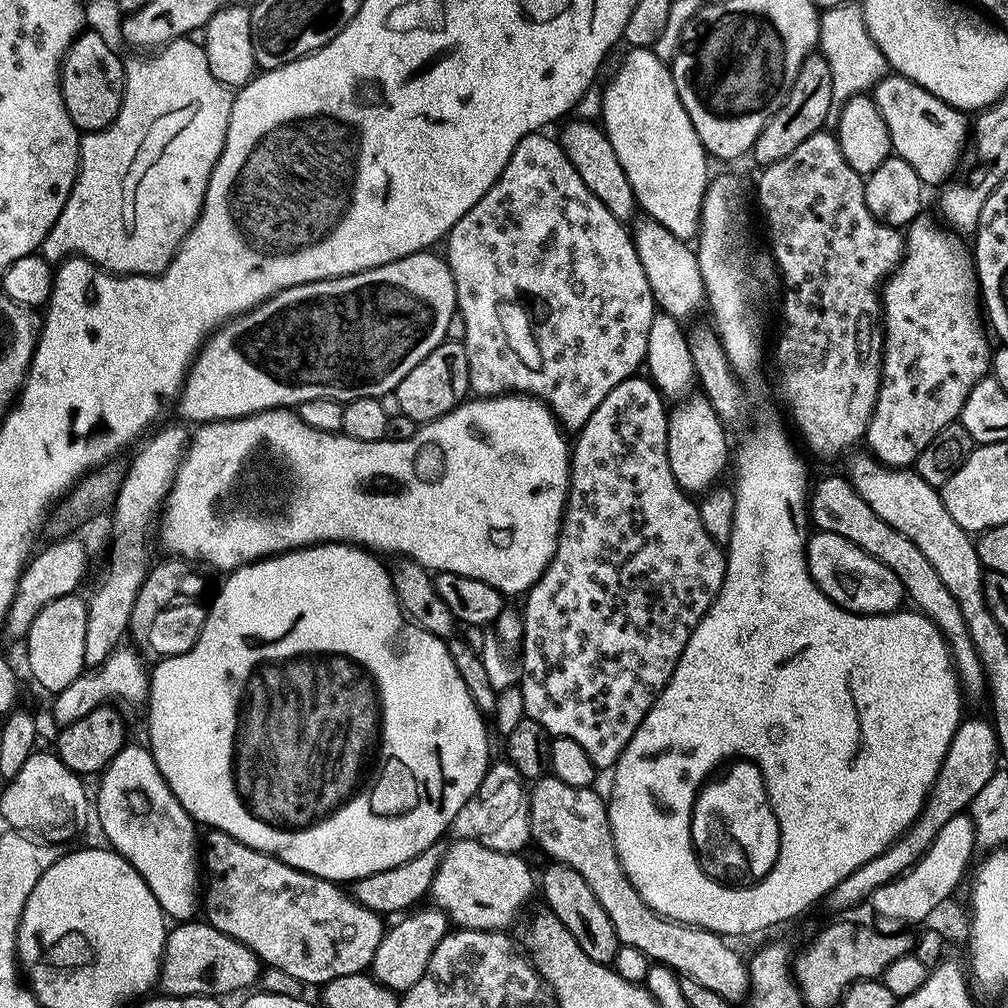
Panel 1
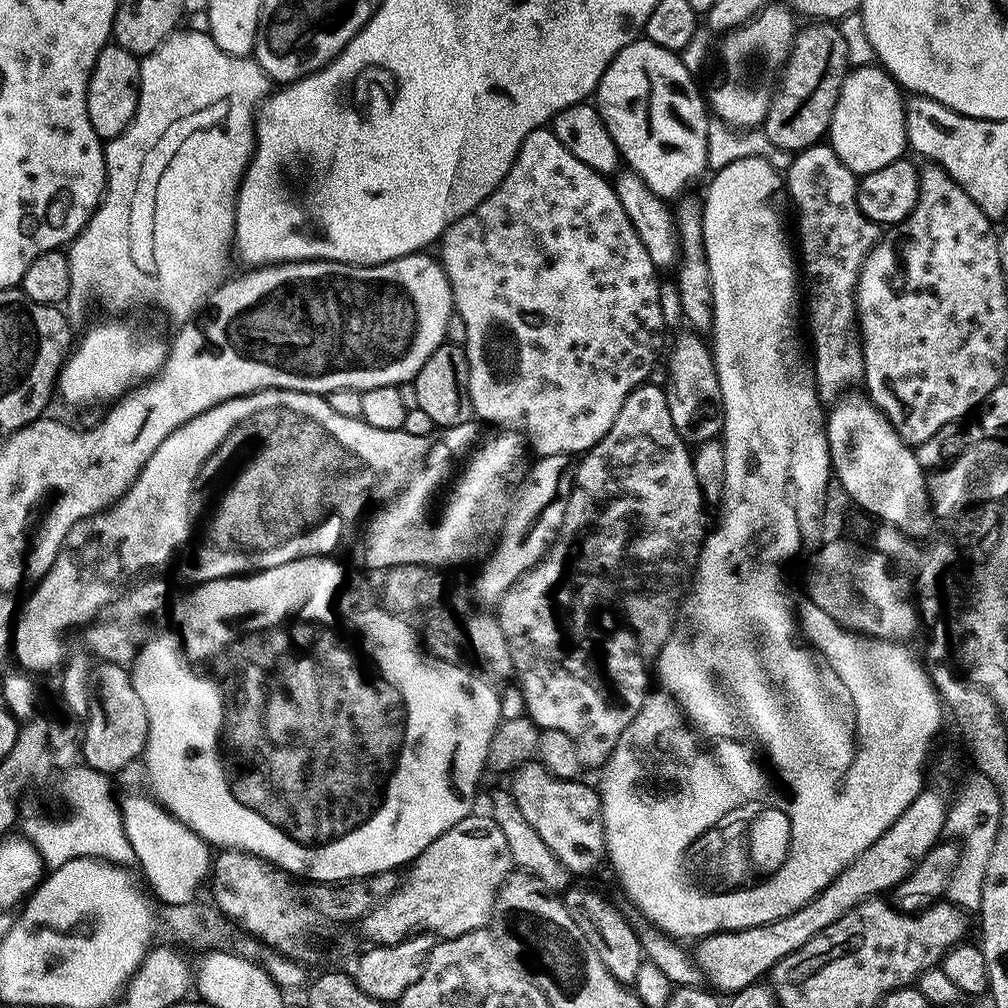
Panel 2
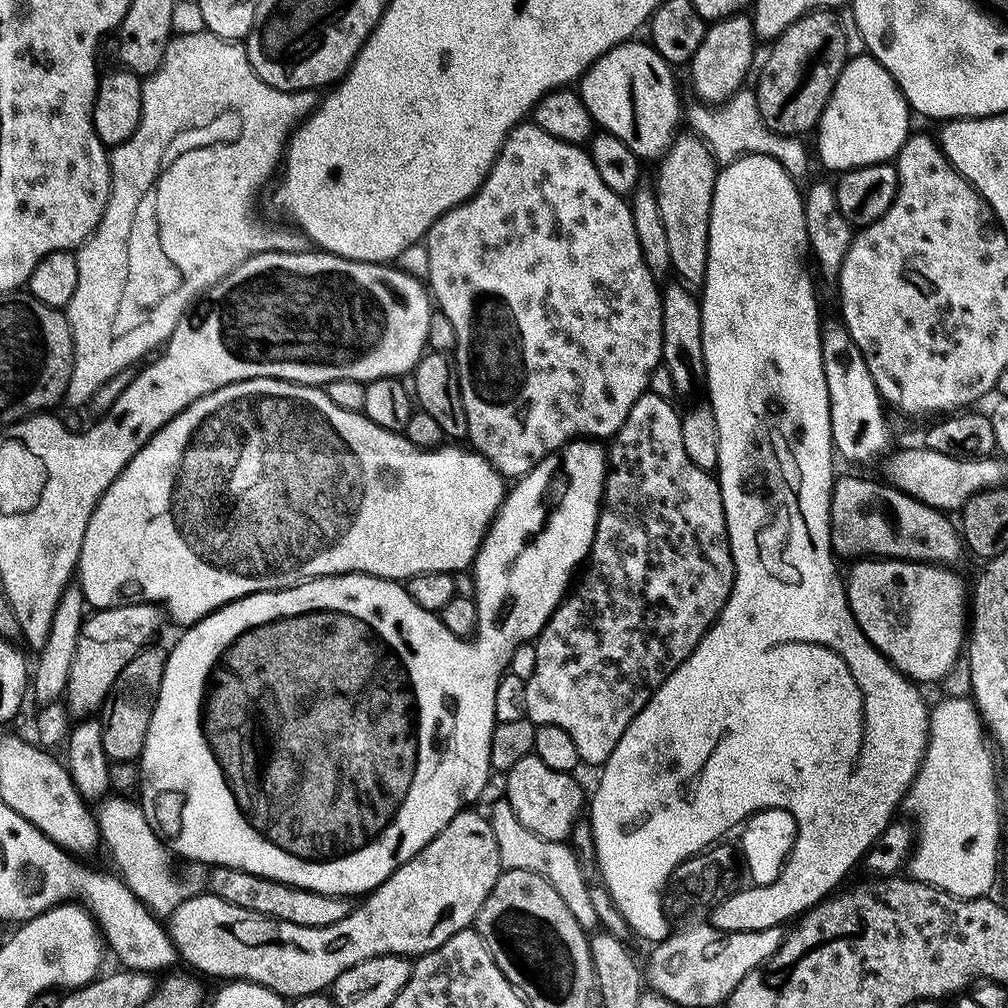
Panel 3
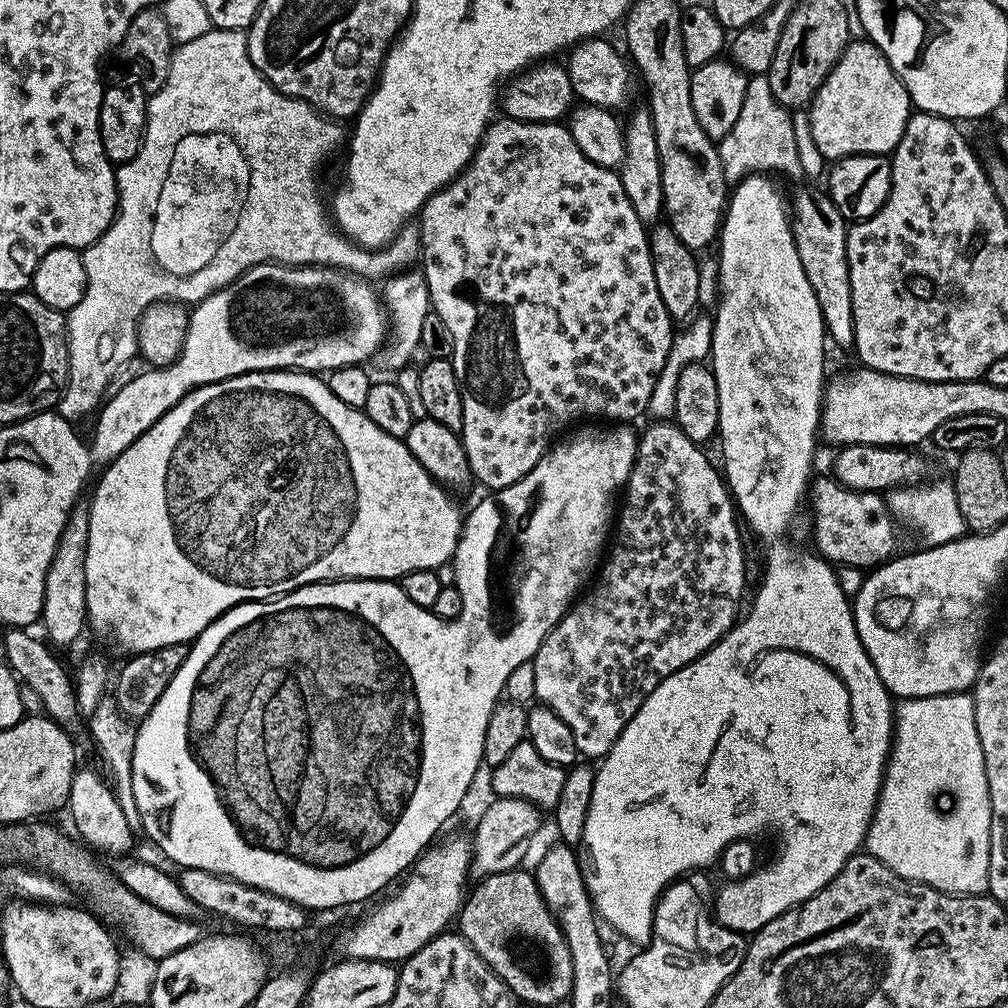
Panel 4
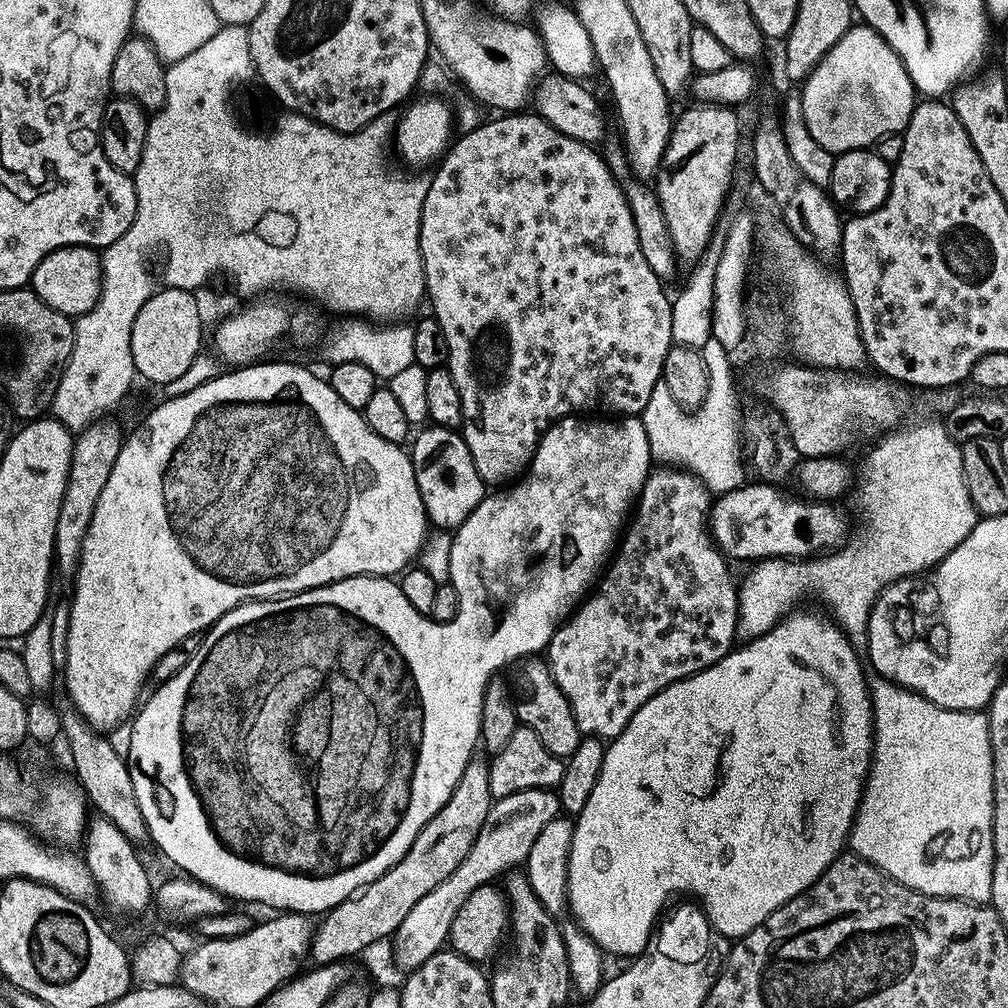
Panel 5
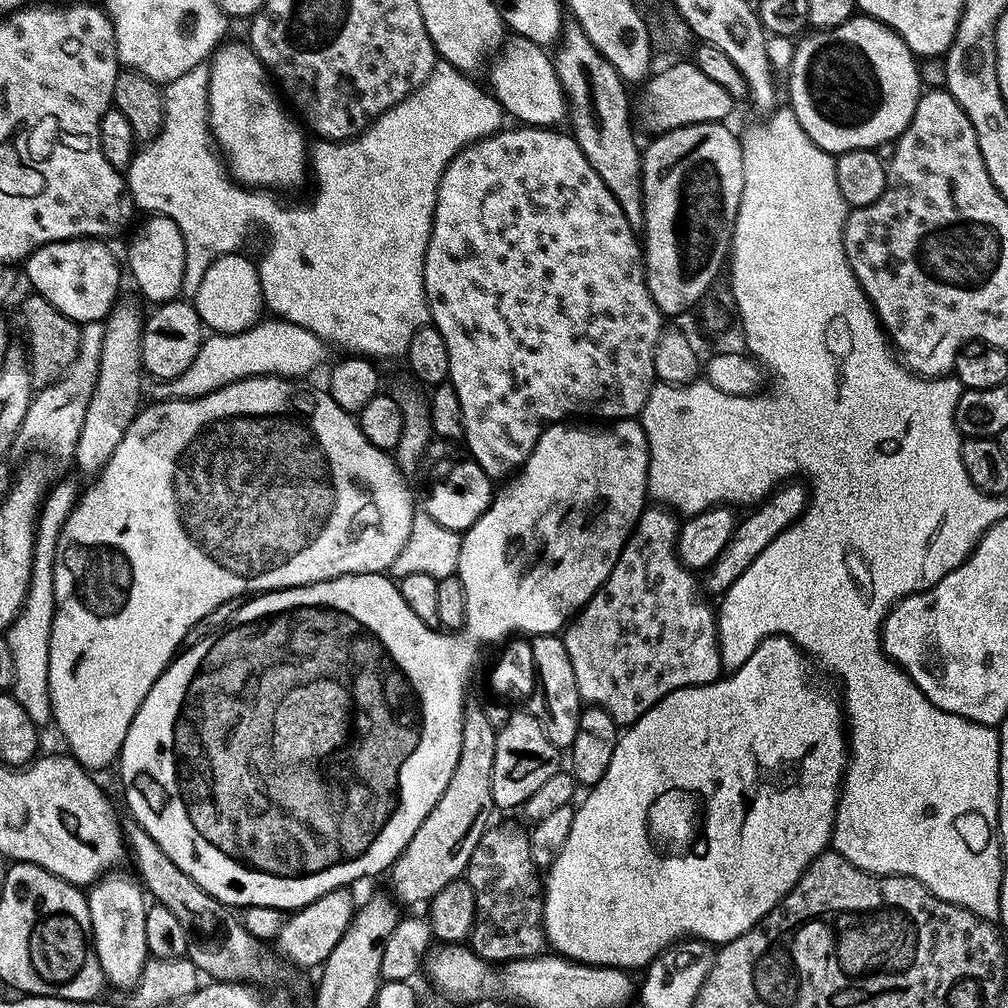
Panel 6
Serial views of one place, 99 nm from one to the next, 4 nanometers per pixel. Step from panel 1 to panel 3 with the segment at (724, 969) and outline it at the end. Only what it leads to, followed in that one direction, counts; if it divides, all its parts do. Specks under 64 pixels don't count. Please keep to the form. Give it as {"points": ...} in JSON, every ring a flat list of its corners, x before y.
{"points":[[534,754,518,759,503,777,503,795,507,797,518,822,542,839,567,841,572,835,572,828,581,819,586,808,586,792,580,789,577,777,570,772,550,770,542,758]]}

